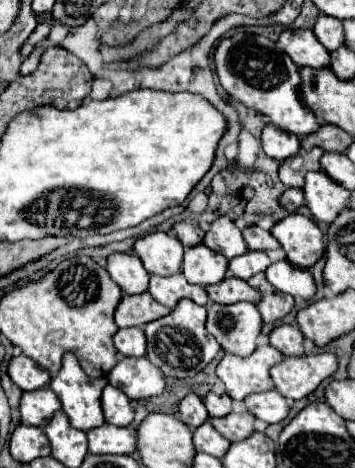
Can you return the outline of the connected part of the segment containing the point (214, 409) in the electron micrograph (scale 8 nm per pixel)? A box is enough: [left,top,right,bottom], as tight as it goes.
[204,391,232,417]

